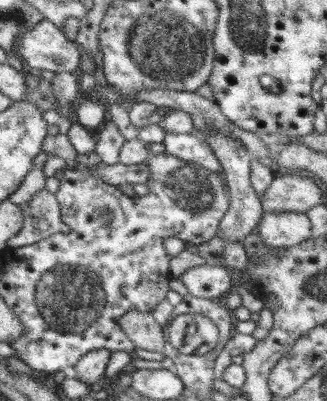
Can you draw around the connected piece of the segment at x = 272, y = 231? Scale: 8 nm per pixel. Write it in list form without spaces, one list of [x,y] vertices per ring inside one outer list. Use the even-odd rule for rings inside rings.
[[[270,211],[263,213],[258,226],[261,239],[270,247],[291,247],[311,237],[310,219],[304,212]]]

